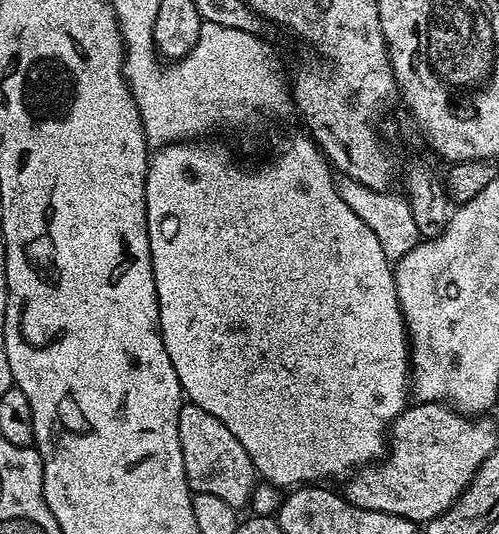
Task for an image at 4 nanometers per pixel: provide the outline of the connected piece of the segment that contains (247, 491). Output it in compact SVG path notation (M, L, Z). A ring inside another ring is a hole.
M185 404L179 413L179 439L181 440L181 456L189 488L195 494L208 494L225 500L225 504L236 508L246 507L257 487L257 471L251 463L249 452L205 408L194 404Z

